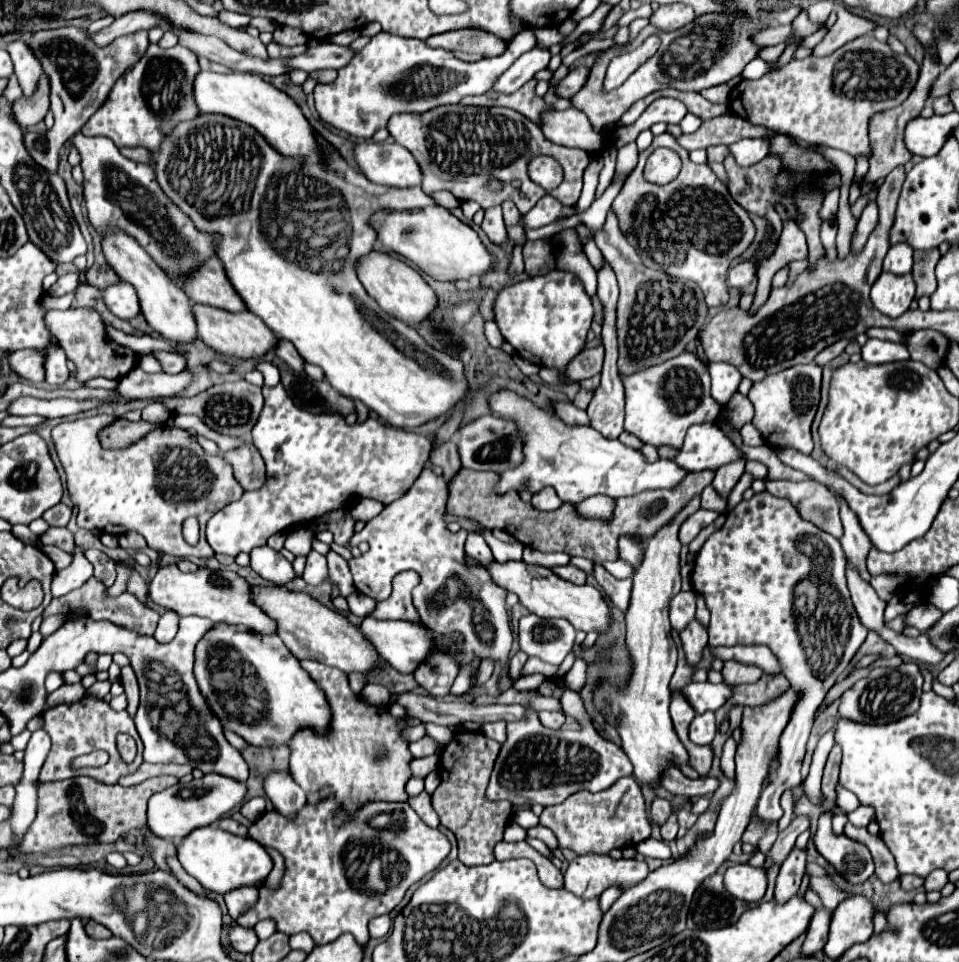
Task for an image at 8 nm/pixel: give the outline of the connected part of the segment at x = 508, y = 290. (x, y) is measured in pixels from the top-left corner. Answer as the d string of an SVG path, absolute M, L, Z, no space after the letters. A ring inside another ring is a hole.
M562 270L534 276L498 290L494 298L496 324L518 356L538 364L564 368L584 346L592 324L592 302L580 280Z

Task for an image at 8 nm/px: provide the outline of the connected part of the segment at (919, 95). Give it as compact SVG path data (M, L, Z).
M926 44L924 46L924 62L920 64L920 74L918 74L918 82L914 86L914 90L910 92L910 96L896 108L890 108L890 110L884 110L876 116L872 116L872 122L870 122L870 136L872 136L872 156L870 156L870 170L864 178L864 182L876 182L878 178L886 178L896 166L900 164L906 164L908 160L912 160L912 152L906 148L904 144L904 128L910 120L918 118L920 112L924 110L928 98L930 98L930 90L932 90L932 84L936 82L940 74L940 62L938 62L938 50L934 44Z

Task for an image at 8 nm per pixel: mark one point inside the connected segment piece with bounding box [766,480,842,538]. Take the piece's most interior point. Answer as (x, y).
(814, 500)

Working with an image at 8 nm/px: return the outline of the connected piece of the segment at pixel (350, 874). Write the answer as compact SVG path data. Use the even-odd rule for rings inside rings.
M328 798L316 806L304 806L296 822L288 822L282 814L276 814L276 810L264 812L248 832L252 840L260 842L262 846L276 848L286 858L286 874L282 878L282 886L276 892L266 890L264 882L256 886L260 890L260 900L256 908L240 916L238 924L254 928L258 920L274 918L278 932L288 936L296 932L308 932L316 944L332 942L338 936L350 932L360 946L366 946L370 940L368 922L376 916L390 914L402 902L404 892L412 884L420 882L426 874L434 872L450 854L448 838L440 830L424 826L408 802L376 802L364 806L362 812L356 812L344 820L344 814L336 812L334 800Z

